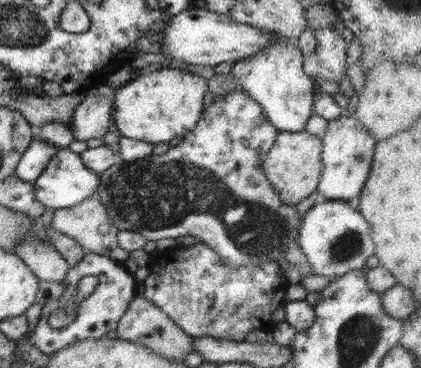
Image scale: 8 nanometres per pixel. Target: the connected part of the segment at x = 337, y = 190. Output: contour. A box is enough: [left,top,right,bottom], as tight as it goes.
[316,113,376,201]

